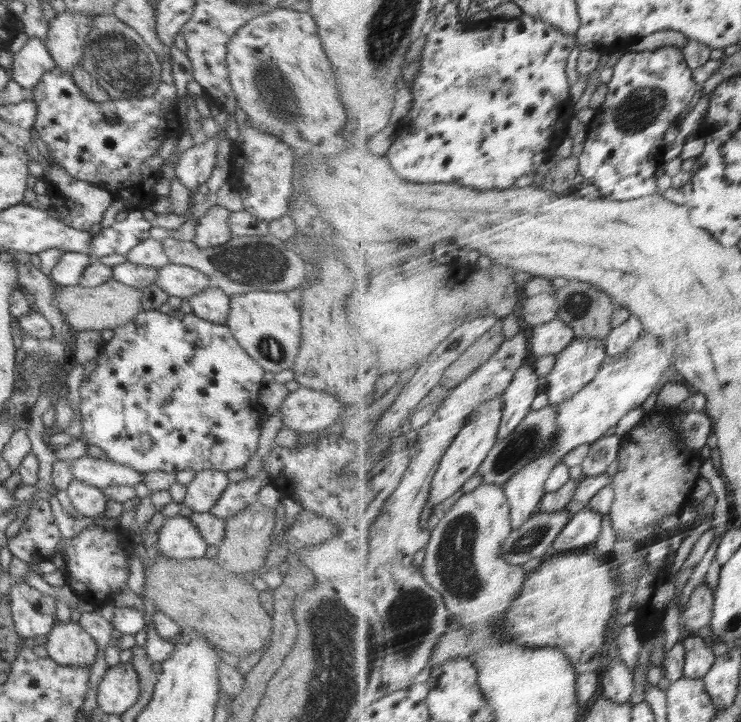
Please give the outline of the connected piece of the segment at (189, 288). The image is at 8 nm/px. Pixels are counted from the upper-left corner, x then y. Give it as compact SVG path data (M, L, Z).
M168 262L158 269L157 284L170 297L188 299L205 288L212 287L211 280L191 266Z

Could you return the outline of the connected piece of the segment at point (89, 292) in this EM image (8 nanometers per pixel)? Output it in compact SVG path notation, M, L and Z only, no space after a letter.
M110 277L104 284L88 288L80 284L76 286L56 286L54 304L62 313L62 318L74 330L100 331L104 328L115 329L134 318L142 311L142 291L140 288L126 286Z

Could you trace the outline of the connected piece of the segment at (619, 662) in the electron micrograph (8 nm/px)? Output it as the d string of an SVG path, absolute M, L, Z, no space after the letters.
M617 655L609 660L609 663L601 671L603 677L602 693L621 703L632 703L635 691L635 672L630 672L630 666L624 662L622 656Z

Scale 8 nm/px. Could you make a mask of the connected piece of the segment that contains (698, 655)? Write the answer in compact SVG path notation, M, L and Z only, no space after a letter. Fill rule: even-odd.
M703 633L689 634L683 642L687 649L685 676L704 679L714 668L719 656L712 648L708 648Z

